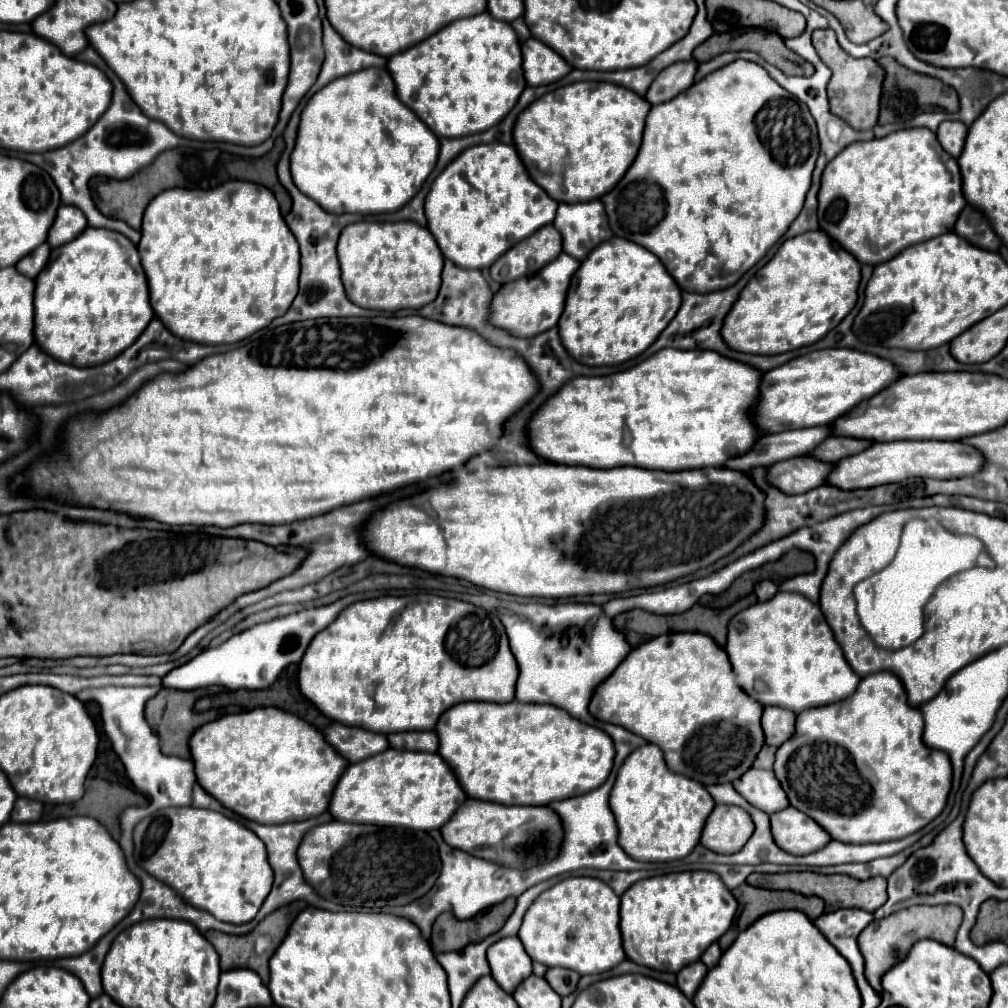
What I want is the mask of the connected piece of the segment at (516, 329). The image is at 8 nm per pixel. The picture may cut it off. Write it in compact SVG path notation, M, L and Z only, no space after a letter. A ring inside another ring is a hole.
M561 253L555 261L547 263L547 267L543 267L543 271L537 271L531 277L503 283L499 287L499 291L493 293L491 315L487 317L487 323L507 331L513 337L525 337L525 339L535 337L543 331L549 331L551 327L557 325L557 321L563 313L565 295L567 295L571 277L577 269L579 269L579 261L571 259L571 255L567 255L567 253Z

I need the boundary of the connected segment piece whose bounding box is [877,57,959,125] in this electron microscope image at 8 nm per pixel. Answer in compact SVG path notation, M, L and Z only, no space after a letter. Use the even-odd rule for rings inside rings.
M883 57L877 61L885 69L885 79L883 79L883 93L881 93L881 115L879 115L879 125L885 123L907 123L915 115L929 111L929 109L943 109L949 113L959 111L959 99L953 87L943 85L939 79L927 77L927 75L917 75L909 69L903 69L895 59Z

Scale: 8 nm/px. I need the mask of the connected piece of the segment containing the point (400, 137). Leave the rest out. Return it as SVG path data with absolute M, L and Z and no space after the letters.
M373 69L357 71L331 81L317 91L301 113L297 145L291 153L293 183L305 195L311 195L325 211L339 213L393 213L409 203L429 173L439 155L439 139L431 129L403 105L393 89L387 71L379 71L379 81L373 81Z

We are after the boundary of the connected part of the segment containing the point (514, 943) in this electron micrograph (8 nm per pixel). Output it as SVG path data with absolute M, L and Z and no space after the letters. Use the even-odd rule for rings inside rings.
M505 937L487 949L487 961L491 965L493 979L503 991L513 993L515 987L531 975L531 959L523 949L519 937Z

